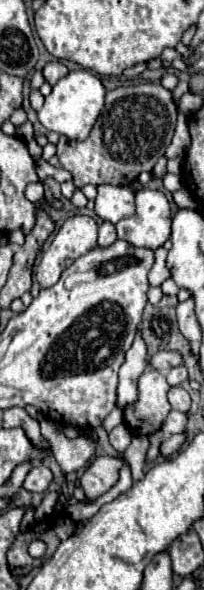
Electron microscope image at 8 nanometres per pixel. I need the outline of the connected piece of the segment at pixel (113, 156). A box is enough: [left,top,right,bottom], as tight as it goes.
[56,83,178,189]

